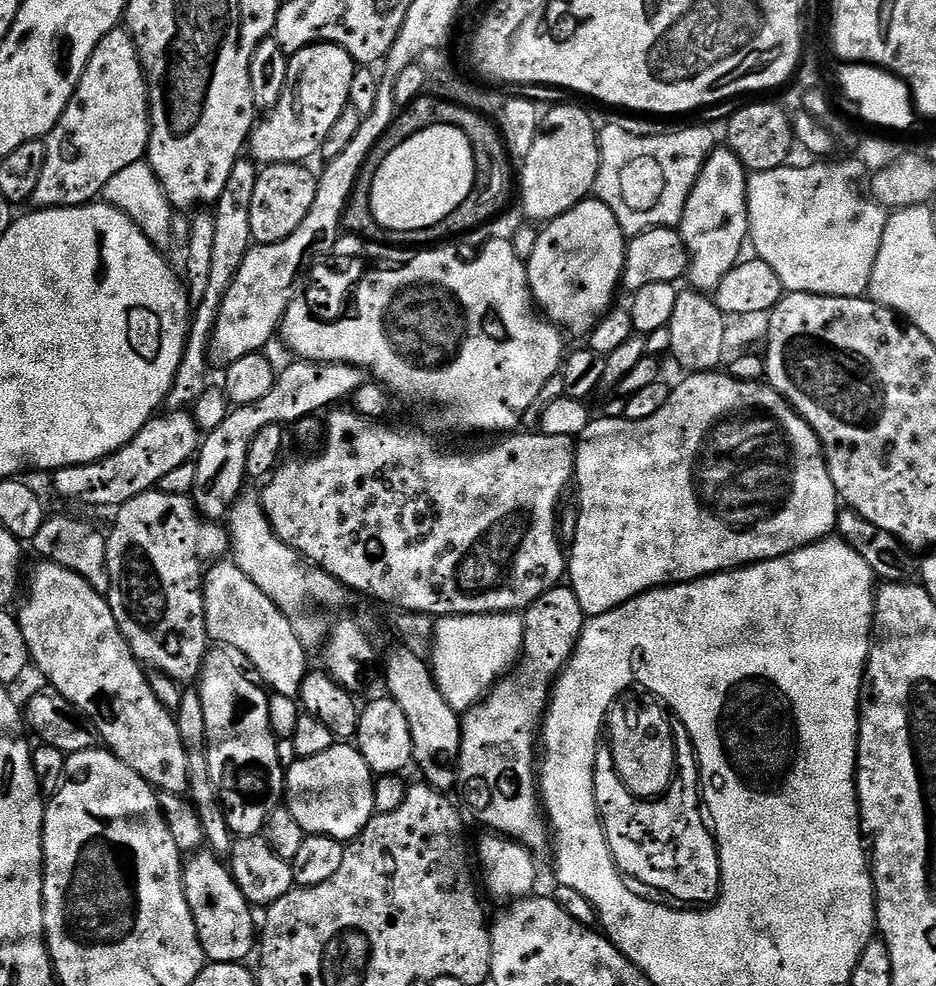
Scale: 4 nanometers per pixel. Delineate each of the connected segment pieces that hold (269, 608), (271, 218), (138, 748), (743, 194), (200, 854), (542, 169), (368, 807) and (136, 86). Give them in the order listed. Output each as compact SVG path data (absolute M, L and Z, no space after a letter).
M228 558L215 561L205 571L202 589L209 641L216 643L217 640L220 643L217 645L239 652L251 667L253 664L255 675L265 689L277 696L299 697L300 686L310 665L304 661L306 650L302 642L298 642L298 634L294 634L289 613L270 602L266 593L250 582L250 578Z
M303 163L266 164L257 171L254 199L250 202L250 234L257 245L282 242L302 226L316 201L317 179L317 173Z
M36 562L32 568L32 573L28 576L28 597L24 600L24 605L18 611L18 623L22 632L22 638L28 647L29 661L53 684L55 695L66 698L77 712L92 725L95 735L100 736L103 747L107 751L112 752L122 762L126 762L126 766L130 766L130 770L134 770L148 784L152 785L153 789L160 792L174 792L177 794L187 793L188 790L188 763L186 762L186 750L182 738L178 734L178 726L176 725L173 713L165 708L160 703L159 698L154 694L149 677L146 675L145 669L142 667L139 660L133 656L131 650L128 649L128 643L122 638L122 634L118 630L118 626L114 622L114 614L110 610L107 599L95 588L90 586L90 582L86 582L86 578L82 578L78 574L74 574L70 570L66 570L57 564L49 564L47 562Z
M718 146L705 160L692 187L691 194L688 195L678 231L683 240L684 249L689 255L686 278L690 280L691 284L689 285L695 291L715 291L725 274L741 259L740 250L743 244L745 247L747 243L749 230L747 177L747 169L741 160L726 146Z
M200 850L189 855L182 864L184 898L194 920L198 942L205 957L213 964L238 964L253 955L258 944L258 924L252 921L253 905L238 890L232 873L219 855Z
M560 104L557 108L552 108L549 112L545 111L543 113L540 129L536 131L536 137L534 138L534 146L530 146L530 154L526 154L522 158L522 163L524 164L521 168L518 168L518 188L520 184L520 204L524 207L524 212L529 221L537 222L547 222L550 220L557 220L562 214L566 214L572 209L576 204L582 203L582 201L589 199L590 193L595 189L596 186L596 175L600 169L600 141L598 139L598 128L597 125L592 125L592 120L583 112L580 108L575 108L572 104Z
M336 742L330 750L322 750L322 754L314 754L314 758L297 758L287 768L284 777L286 806L305 833L351 842L376 812L375 785L373 770L366 758L362 758L359 748L348 742Z
M123 27L115 28L110 34L106 34L106 38L102 38L102 42L98 42L98 46L94 50L94 54L90 54L90 62L86 62L86 70L82 74L82 78L78 82L78 86L74 90L74 94L70 98L70 102L66 106L66 110L58 122L43 137L45 158L42 162L42 172L38 177L38 184L34 186L31 203L37 209L41 208L79 208L83 205L93 203L103 193L106 182L110 182L110 178L114 178L114 174L118 174L118 170L126 170L126 166L134 166L134 162L144 160L148 155L148 82L144 79L144 72L140 68L140 55L136 53L136 44L132 41L132 35Z

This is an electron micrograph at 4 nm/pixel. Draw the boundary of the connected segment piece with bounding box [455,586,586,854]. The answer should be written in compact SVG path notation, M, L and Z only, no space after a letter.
M557 586L550 589L546 594L542 594L542 598L535 600L523 613L522 619L524 621L524 647L516 667L507 676L497 680L496 685L492 687L492 691L480 703L475 704L468 712L463 713L460 721L460 757L456 759L455 787L457 789L460 788L460 796L464 799L465 806L476 815L477 822L484 827L484 830L515 840L517 844L521 844L529 852L539 854L543 848L547 849L549 847L550 829L545 813L540 809L542 801L538 795L538 733L542 727L542 721L550 699L550 691L554 686L556 677L564 671L564 667L568 664L570 657L572 657L572 651L575 650L576 643L579 642L580 635L584 629L586 617L582 606L578 606L578 598L574 598L571 587Z

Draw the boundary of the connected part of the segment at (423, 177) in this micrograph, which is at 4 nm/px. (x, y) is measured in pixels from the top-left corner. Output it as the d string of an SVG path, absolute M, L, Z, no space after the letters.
M443 124L416 132L406 142L397 144L390 155L383 157L379 168L372 174L370 206L372 216L376 219L376 227L384 232L426 230L442 222L446 214L454 214L454 210L458 210L458 206L466 202L475 181L474 152L470 146L470 138L466 138L462 130Z

